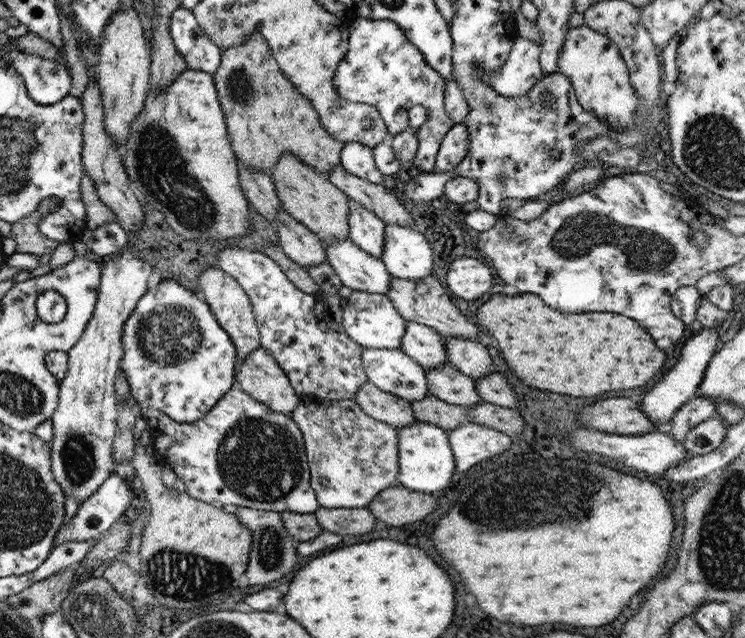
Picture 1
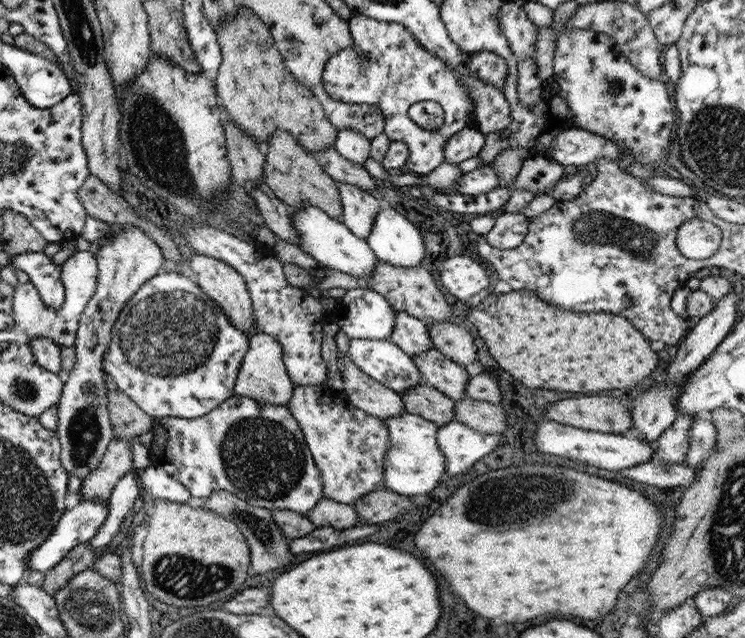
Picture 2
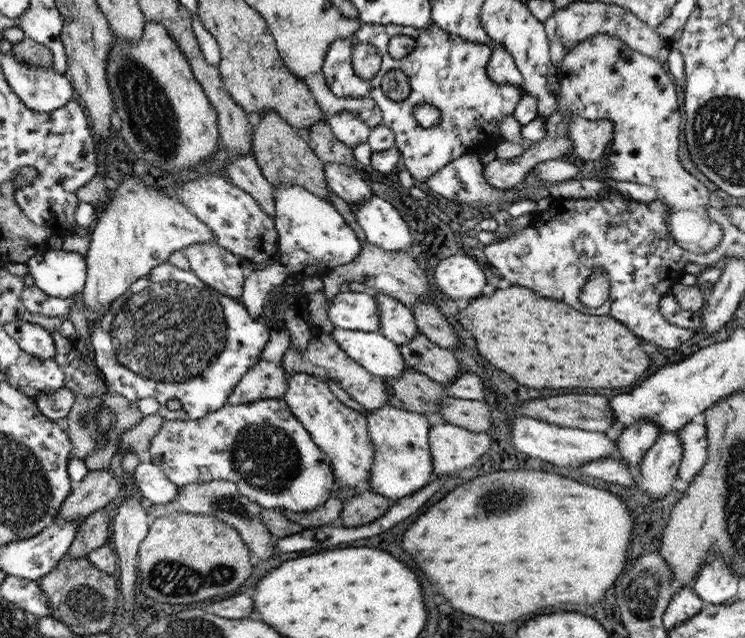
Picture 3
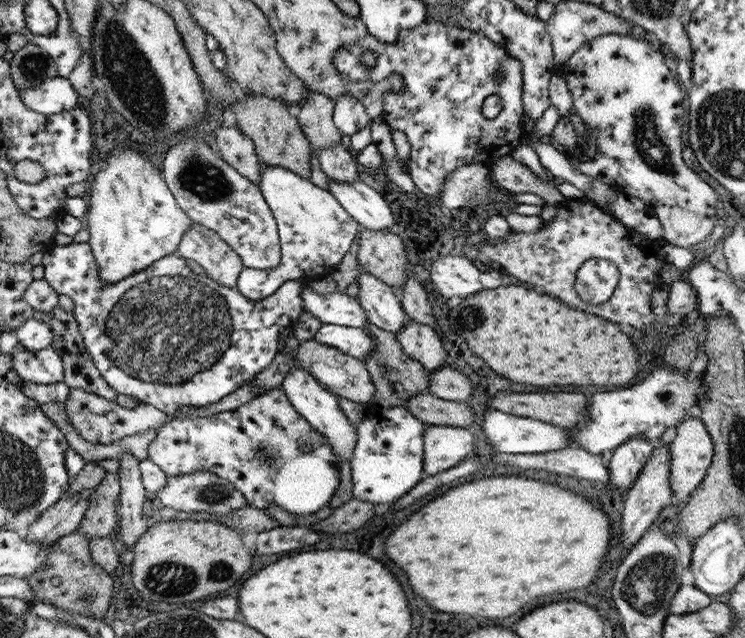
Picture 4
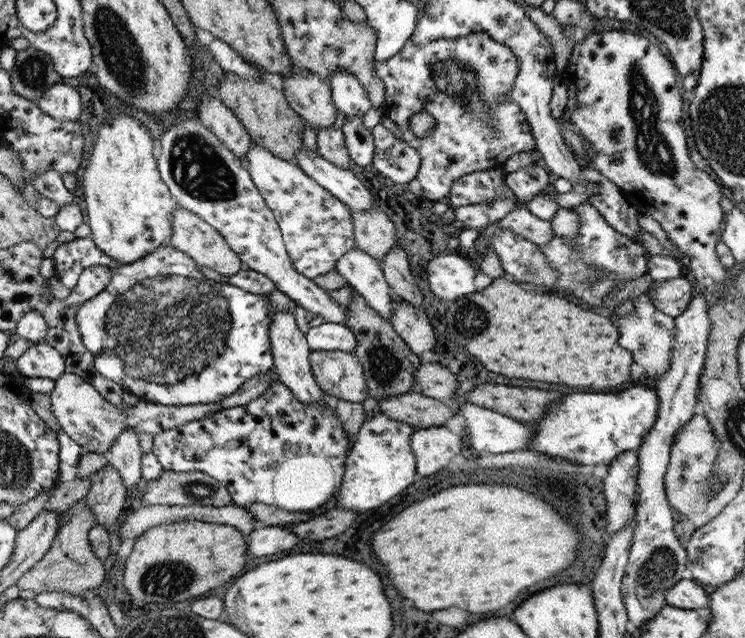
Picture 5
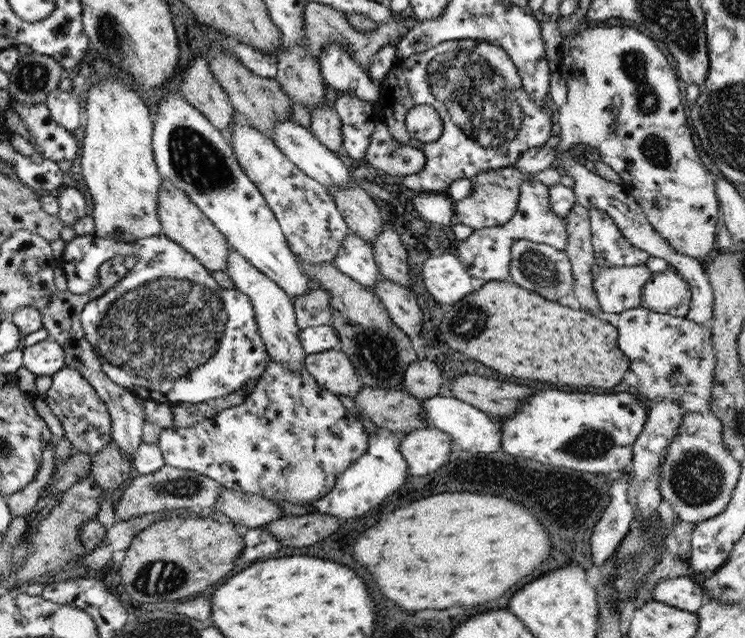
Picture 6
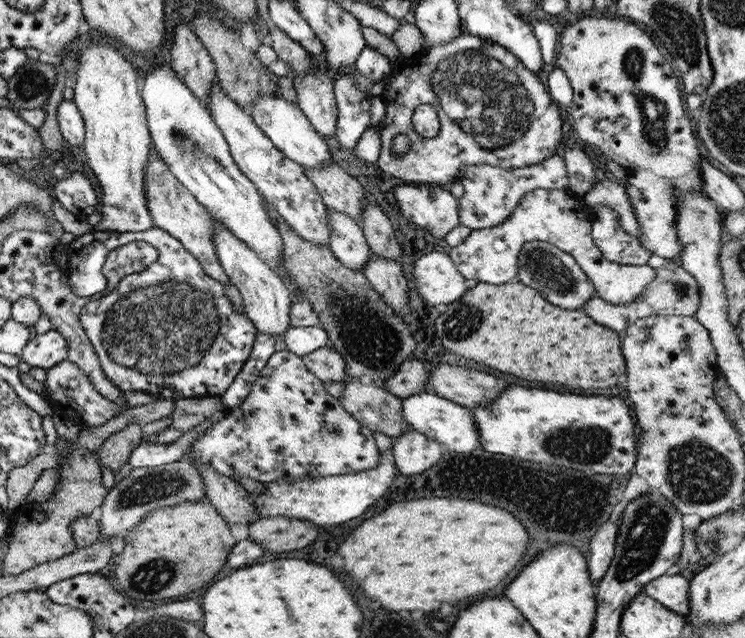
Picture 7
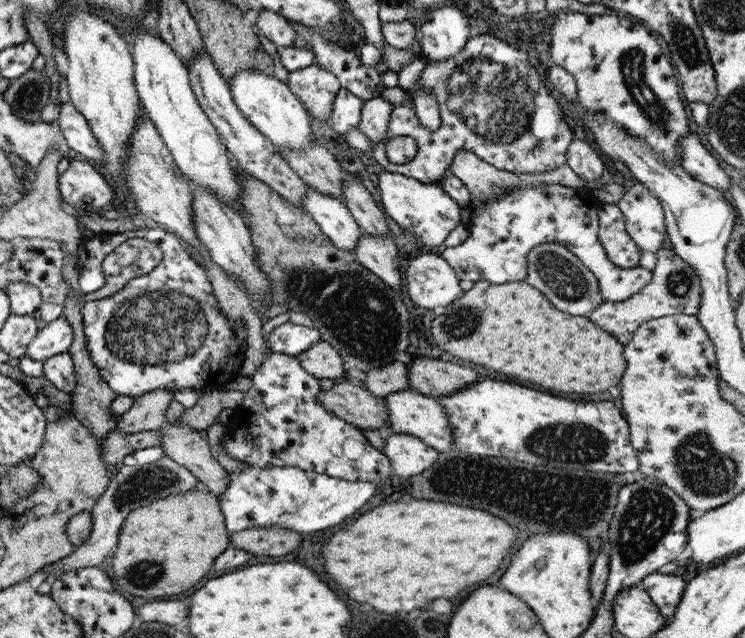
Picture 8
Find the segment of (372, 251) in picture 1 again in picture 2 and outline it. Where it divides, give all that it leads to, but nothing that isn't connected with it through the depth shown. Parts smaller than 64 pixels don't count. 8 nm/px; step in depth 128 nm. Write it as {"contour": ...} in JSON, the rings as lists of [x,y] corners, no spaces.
{"contour":[[[335,182],[335,187],[342,208],[341,222],[349,228],[353,236],[365,240],[375,222],[375,214],[382,206],[381,200],[373,198],[372,194],[367,194],[351,184]]]}

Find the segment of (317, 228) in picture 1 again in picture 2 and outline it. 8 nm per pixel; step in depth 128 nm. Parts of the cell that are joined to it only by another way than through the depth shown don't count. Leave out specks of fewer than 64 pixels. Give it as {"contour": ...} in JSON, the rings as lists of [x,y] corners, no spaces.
{"contour":[[[275,130],[265,146],[264,157],[264,183],[283,204],[288,206],[289,210],[315,206],[321,212],[325,212],[329,218],[339,221],[342,208],[333,179],[318,165],[314,155],[303,150],[291,134],[283,130]]]}

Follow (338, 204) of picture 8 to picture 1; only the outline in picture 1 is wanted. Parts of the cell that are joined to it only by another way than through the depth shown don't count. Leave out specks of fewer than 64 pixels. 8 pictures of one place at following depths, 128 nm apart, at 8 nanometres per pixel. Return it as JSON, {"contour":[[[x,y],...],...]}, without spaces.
{"contour":[[[406,323],[399,349],[424,370],[441,368],[441,364],[447,361],[443,336],[423,324]]]}

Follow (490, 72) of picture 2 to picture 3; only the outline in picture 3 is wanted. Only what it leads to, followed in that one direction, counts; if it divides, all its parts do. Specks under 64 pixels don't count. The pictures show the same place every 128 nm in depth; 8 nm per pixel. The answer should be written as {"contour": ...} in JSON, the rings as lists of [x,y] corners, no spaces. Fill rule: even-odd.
{"contour":[[[361,22],[351,38],[341,38],[329,45],[321,74],[327,88],[337,98],[369,96],[375,102],[382,114],[382,124],[393,132],[393,147],[399,151],[405,170],[413,180],[423,182],[427,176],[465,153],[479,156],[483,151],[494,149],[495,141],[503,137],[497,132],[497,123],[505,115],[513,114],[522,90],[507,82],[496,84],[489,78],[486,66],[490,54],[489,44],[467,42],[435,24],[427,30],[419,30]],[[397,34],[409,36],[414,46],[409,54],[394,60],[387,53],[387,41]],[[355,41],[375,47],[381,56],[381,68],[369,80],[359,78],[351,67],[350,53]],[[421,104],[439,109],[439,122],[435,126],[421,128],[415,122],[413,107]]]}

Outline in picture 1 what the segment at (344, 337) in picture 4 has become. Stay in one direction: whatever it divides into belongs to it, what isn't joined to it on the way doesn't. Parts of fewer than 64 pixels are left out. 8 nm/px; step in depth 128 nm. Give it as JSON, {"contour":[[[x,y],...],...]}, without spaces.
{"contour":[[[361,348],[361,365],[367,380],[382,392],[408,403],[427,396],[425,370],[397,348]]]}

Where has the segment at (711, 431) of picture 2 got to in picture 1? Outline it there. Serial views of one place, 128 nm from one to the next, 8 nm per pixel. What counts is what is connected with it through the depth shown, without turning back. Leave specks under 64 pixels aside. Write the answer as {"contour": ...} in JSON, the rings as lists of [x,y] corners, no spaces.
{"contour":[[[719,416],[704,420],[687,431],[682,445],[692,455],[711,452],[721,444],[727,428],[727,423]]]}

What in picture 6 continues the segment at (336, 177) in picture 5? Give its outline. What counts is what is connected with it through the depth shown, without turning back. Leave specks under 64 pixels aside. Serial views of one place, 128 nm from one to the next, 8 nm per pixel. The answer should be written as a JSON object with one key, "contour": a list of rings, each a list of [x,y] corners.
{"contour":[[[290,119],[287,122],[275,122],[273,124],[273,144],[290,160],[295,166],[304,172],[309,178],[319,184],[331,186],[331,188],[347,188],[353,181],[351,174],[343,165],[338,156],[329,152],[315,136],[310,128],[304,128],[299,123]]]}

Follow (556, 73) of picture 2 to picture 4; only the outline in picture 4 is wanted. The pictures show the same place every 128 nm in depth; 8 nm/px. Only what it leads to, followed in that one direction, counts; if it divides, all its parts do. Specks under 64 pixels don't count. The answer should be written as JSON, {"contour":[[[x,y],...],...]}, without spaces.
{"contour":[[[602,34],[580,46],[575,52],[571,53],[571,56],[566,61],[565,68],[567,70],[565,70],[563,78],[565,78],[566,87],[571,95],[571,105],[573,105],[575,118],[579,118],[585,123],[585,131],[587,131],[587,135],[591,137],[591,140],[595,140],[597,150],[590,163],[577,164],[575,170],[579,170],[579,174],[587,174],[587,176],[591,176],[595,180],[611,185],[616,190],[640,199],[644,203],[646,210],[659,221],[663,229],[662,238],[667,243],[673,244],[673,246],[682,246],[689,250],[693,249],[695,244],[705,240],[705,237],[712,231],[717,218],[715,215],[717,195],[706,182],[701,180],[699,175],[687,168],[683,160],[681,160],[681,124],[685,122],[683,120],[683,112],[685,112],[683,110],[683,94],[675,78],[673,78],[673,74],[669,72],[669,68],[667,68],[667,64],[663,60],[663,55],[653,50],[646,40],[635,40],[631,36],[621,36],[621,34]]]}

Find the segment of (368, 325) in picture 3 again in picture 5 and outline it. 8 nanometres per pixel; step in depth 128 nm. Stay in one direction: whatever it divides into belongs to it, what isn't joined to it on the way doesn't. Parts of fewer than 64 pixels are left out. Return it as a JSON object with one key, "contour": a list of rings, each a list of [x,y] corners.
{"contour":[[[185,117],[165,130],[158,140],[161,152],[156,167],[176,206],[189,210],[212,226],[238,256],[244,268],[269,278],[276,291],[293,299],[295,304],[309,310],[311,314],[317,314],[324,323],[343,325],[346,322],[345,307],[333,301],[328,292],[319,289],[311,279],[293,269],[278,224],[243,162],[233,156],[211,130],[199,120]]]}

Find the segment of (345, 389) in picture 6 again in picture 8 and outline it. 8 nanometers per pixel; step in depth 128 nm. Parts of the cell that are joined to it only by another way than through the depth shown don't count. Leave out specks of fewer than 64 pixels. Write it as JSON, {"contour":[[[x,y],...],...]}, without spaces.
{"contour":[[[325,341],[315,342],[307,350],[293,357],[299,361],[303,371],[307,371],[307,374],[316,379],[342,378],[344,368],[341,355]]]}

